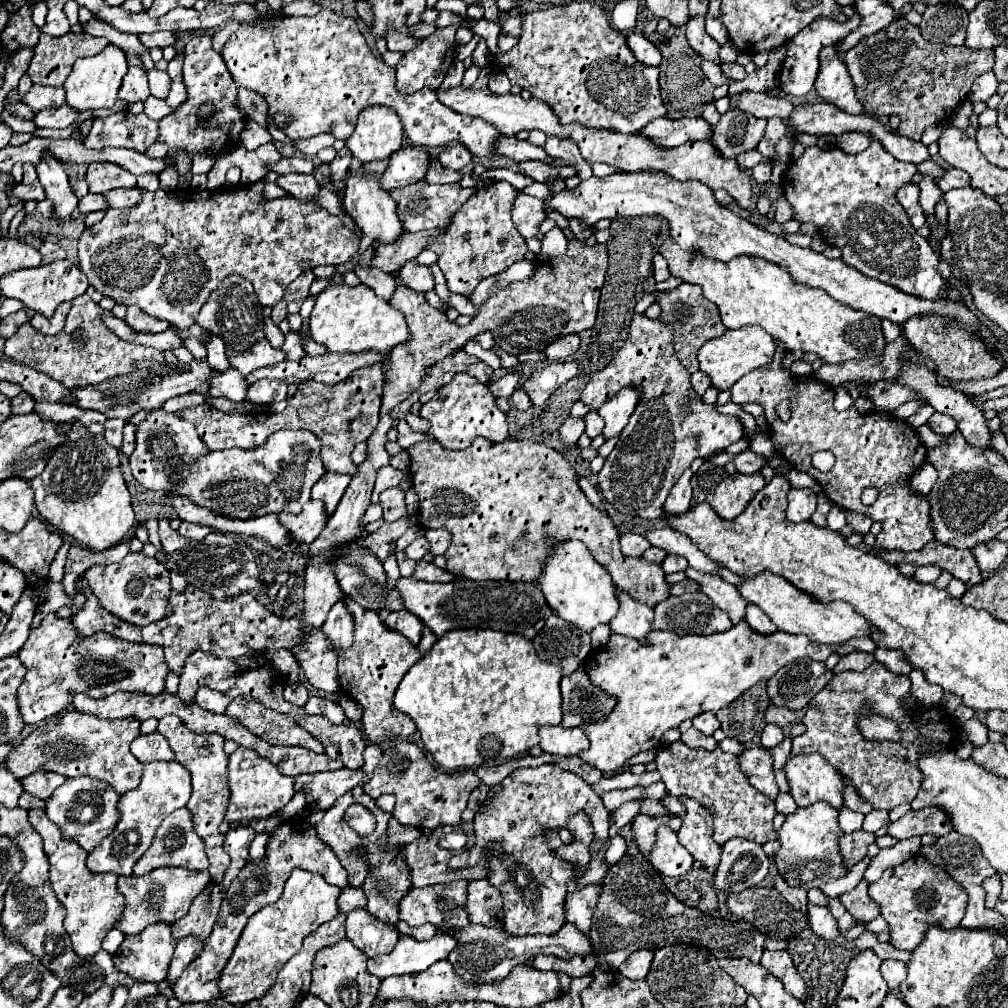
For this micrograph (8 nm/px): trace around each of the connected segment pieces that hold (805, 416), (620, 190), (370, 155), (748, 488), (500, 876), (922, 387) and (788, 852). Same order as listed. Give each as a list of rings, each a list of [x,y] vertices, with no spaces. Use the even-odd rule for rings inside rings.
[[[775,341],[775,347],[771,365],[747,373],[747,377],[739,379],[731,387],[731,401],[739,405],[759,403],[765,409],[763,415],[777,455],[781,455],[793,469],[815,477],[827,497],[831,497],[831,501],[841,509],[869,515],[873,521],[883,525],[873,543],[875,551],[919,551],[933,539],[933,531],[927,497],[913,495],[909,485],[903,481],[923,465],[927,453],[927,447],[917,439],[915,427],[911,435],[911,425],[893,413],[859,413],[855,405],[841,413],[835,411],[835,389],[815,377],[793,375],[783,367],[787,347],[781,341]],[[783,399],[791,399],[791,419],[787,423],[783,423],[775,413],[777,403]],[[815,451],[831,451],[835,455],[835,465],[829,473],[821,473],[811,465],[811,455]],[[865,487],[877,487],[881,491],[877,501],[869,507],[861,503],[861,491]]]
[[[637,171],[637,173],[621,173],[621,175],[609,175],[609,177],[589,177],[581,181],[573,191],[553,191],[549,189],[549,197],[543,201],[543,209],[553,209],[561,213],[565,219],[579,219],[585,221],[589,227],[593,227],[599,219],[621,219],[621,217],[639,217],[639,215],[661,215],[669,221],[671,231],[669,235],[675,239],[681,249],[697,247],[707,257],[719,259],[719,261],[731,261],[737,255],[753,255],[767,261],[775,261],[791,275],[809,287],[817,287],[827,291],[833,299],[837,299],[843,305],[849,305],[853,309],[861,309],[867,313],[873,313],[881,319],[895,321],[903,325],[913,315],[927,315],[927,313],[939,313],[945,319],[959,321],[959,325],[967,325],[971,331],[979,333],[995,351],[997,343],[991,331],[961,303],[951,301],[925,301],[915,295],[907,295],[887,283],[881,283],[877,279],[871,279],[857,269],[845,265],[841,259],[827,259],[821,253],[815,253],[811,249],[801,249],[797,245],[791,245],[783,235],[775,235],[767,231],[765,227],[759,227],[747,219],[741,219],[727,207],[719,205],[713,197],[713,191],[699,183],[699,181],[675,181],[673,177],[667,177],[665,173],[651,173],[651,171]]]
[[[371,107],[359,115],[353,135],[345,141],[353,157],[381,161],[401,149],[403,125],[399,115],[387,107]]]
[[[709,461],[701,465],[701,473],[695,473],[691,479],[693,485],[693,505],[703,499],[719,513],[723,519],[735,519],[747,503],[765,487],[761,473],[725,473],[723,467],[717,467]]]
[[[541,765],[541,767],[521,767],[507,775],[499,785],[493,787],[493,797],[481,805],[475,815],[475,837],[477,843],[473,849],[463,851],[451,859],[451,867],[475,867],[489,861],[491,873],[487,881],[503,893],[505,909],[505,931],[509,935],[555,935],[565,925],[565,893],[567,885],[577,879],[573,865],[561,861],[555,851],[549,849],[543,831],[549,827],[559,831],[567,827],[567,821],[577,811],[585,811],[595,829],[595,839],[601,839],[605,845],[601,851],[591,853],[593,863],[587,871],[579,875],[583,885],[599,883],[605,877],[607,865],[603,853],[609,843],[609,811],[605,809],[601,797],[575,773],[561,769],[559,765]],[[493,841],[501,841],[503,859],[489,859],[485,849]]]
[[[903,369],[903,375],[905,377],[899,379],[899,383],[915,389],[935,411],[953,417],[961,435],[971,445],[989,447],[991,431],[987,429],[987,421],[981,409],[975,407],[967,395],[955,389],[941,389],[941,385],[931,381],[931,373],[923,373],[923,369]]]
[[[827,801],[813,803],[809,807],[797,807],[793,813],[787,815],[783,827],[779,829],[779,843],[781,849],[775,853],[775,865],[779,875],[787,881],[789,887],[799,889],[813,889],[821,887],[829,879],[843,877],[843,865],[839,857],[839,843],[841,829],[837,823],[837,811],[827,805]]]

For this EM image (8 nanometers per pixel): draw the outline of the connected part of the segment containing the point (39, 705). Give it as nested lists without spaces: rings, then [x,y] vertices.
[[[47,615],[43,623],[31,631],[27,643],[19,651],[19,659],[27,667],[27,677],[19,687],[19,709],[27,725],[39,725],[65,711],[77,693],[95,699],[117,691],[159,695],[165,691],[165,677],[169,673],[163,649],[155,645],[135,645],[109,633],[95,633],[95,637],[81,639],[75,635],[69,619],[59,619],[55,615]]]

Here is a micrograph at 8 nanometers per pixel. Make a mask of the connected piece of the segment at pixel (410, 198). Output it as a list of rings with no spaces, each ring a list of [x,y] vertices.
[[[417,181],[413,185],[393,189],[391,197],[397,201],[397,217],[401,219],[403,229],[417,233],[443,225],[443,221],[447,221],[447,217],[451,217],[473,193],[475,189],[465,189],[461,185],[431,185],[425,181]]]

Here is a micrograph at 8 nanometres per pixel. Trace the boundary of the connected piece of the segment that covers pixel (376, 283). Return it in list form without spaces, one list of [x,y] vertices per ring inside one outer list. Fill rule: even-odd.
[[[361,265],[355,267],[355,273],[363,285],[367,285],[377,293],[377,297],[389,299],[391,293],[395,291],[395,277],[391,277],[391,273],[385,273],[375,267],[361,267]]]

